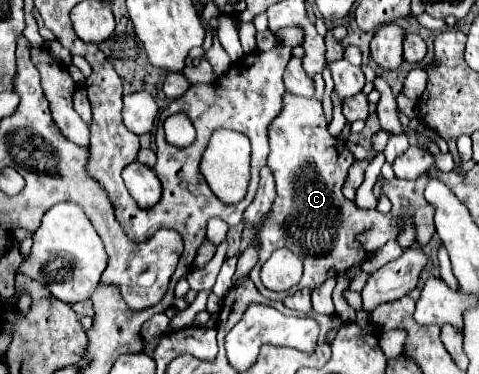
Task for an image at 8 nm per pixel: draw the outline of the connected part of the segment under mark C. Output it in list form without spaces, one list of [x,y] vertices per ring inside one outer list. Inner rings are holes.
[[[285,93],[281,113],[271,121],[268,137],[271,145],[269,167],[277,183],[277,199],[271,207],[271,215],[267,217],[267,221],[259,231],[259,239],[261,239],[259,263],[253,267],[249,275],[249,279],[255,283],[255,287],[263,297],[283,301],[287,295],[295,293],[297,289],[303,287],[315,289],[329,275],[337,273],[335,269],[339,263],[343,265],[347,263],[347,267],[351,267],[353,263],[363,261],[367,255],[377,253],[377,249],[381,249],[389,239],[397,239],[399,231],[393,231],[389,223],[393,217],[403,215],[403,209],[409,209],[409,213],[415,219],[417,243],[421,247],[435,233],[433,207],[429,207],[423,197],[427,175],[421,175],[415,181],[393,179],[383,183],[383,193],[389,197],[393,205],[389,215],[381,215],[377,209],[371,211],[357,209],[353,201],[343,197],[341,187],[345,183],[347,169],[353,165],[355,159],[349,153],[349,149],[327,131],[327,119],[321,101],[303,99],[293,93]],[[279,247],[289,247],[293,253],[297,253],[303,259],[305,265],[305,273],[299,285],[285,293],[267,289],[259,279],[261,265]]]

